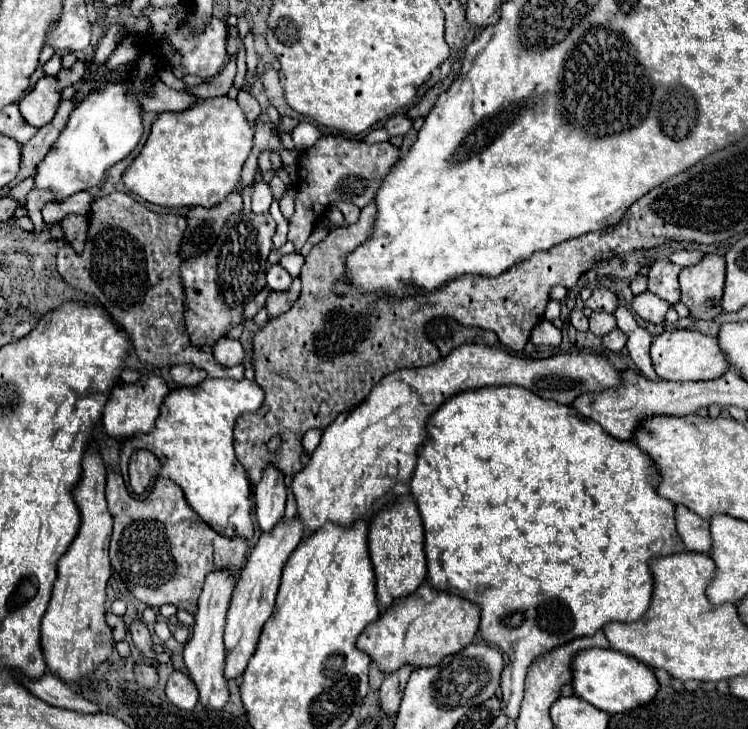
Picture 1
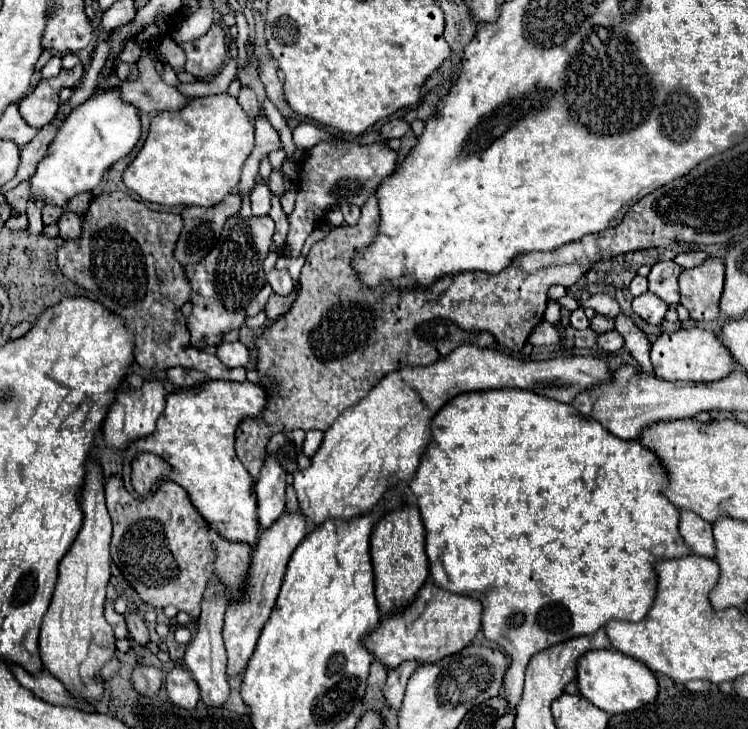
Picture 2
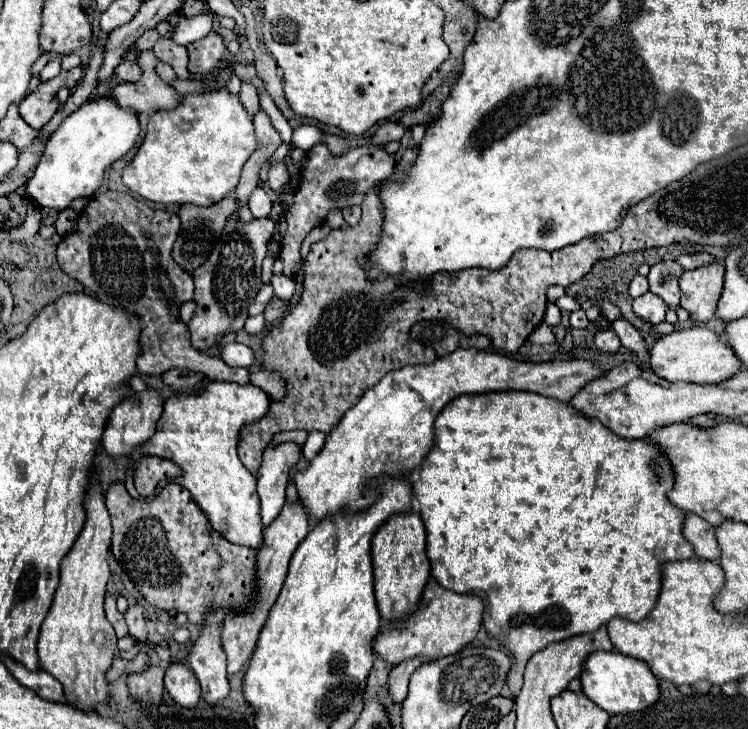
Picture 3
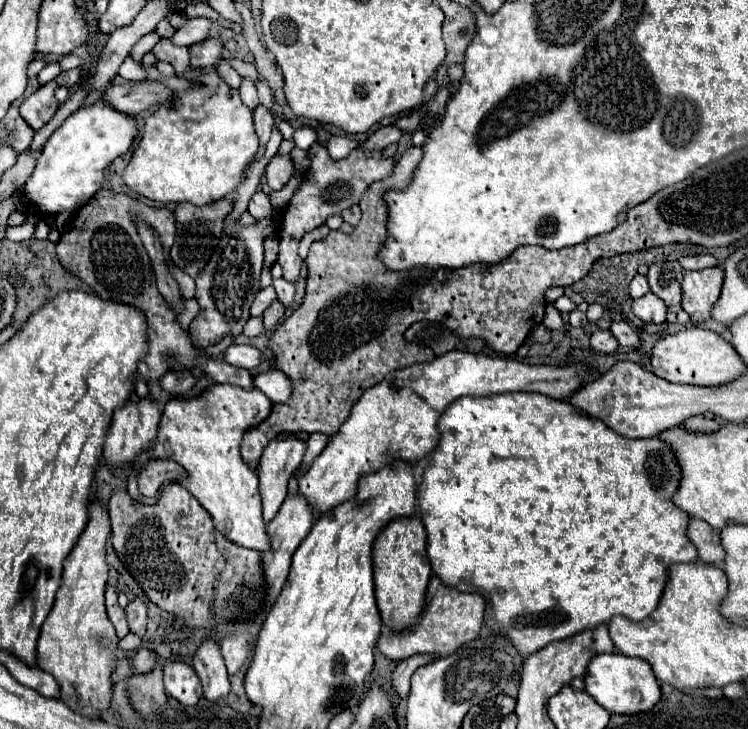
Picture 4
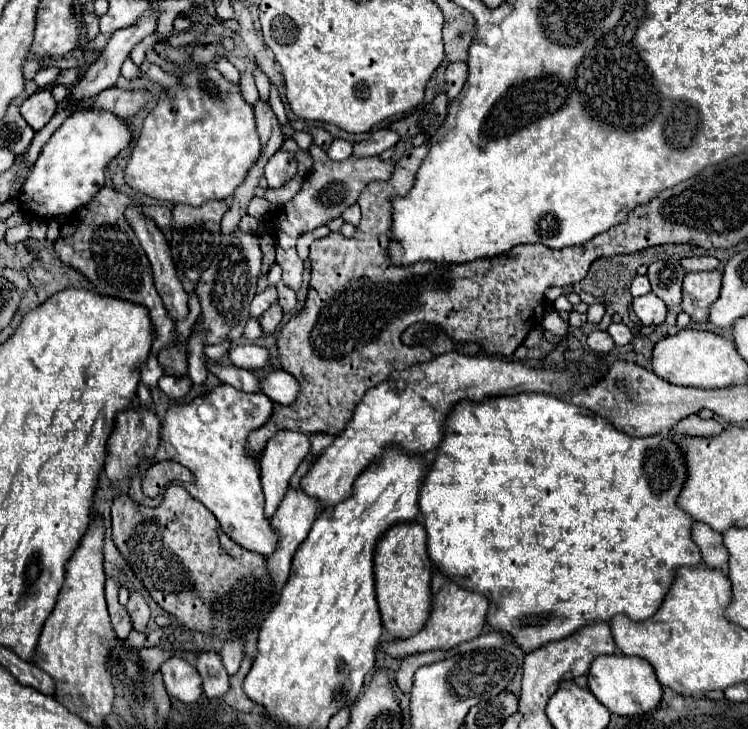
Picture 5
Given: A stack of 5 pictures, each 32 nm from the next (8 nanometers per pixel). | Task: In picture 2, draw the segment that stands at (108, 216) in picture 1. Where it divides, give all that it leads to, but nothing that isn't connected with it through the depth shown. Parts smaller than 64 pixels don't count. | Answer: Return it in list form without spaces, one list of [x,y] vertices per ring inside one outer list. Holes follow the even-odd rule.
[[[108,192],[94,196],[90,208],[82,216],[82,234],[78,240],[64,240],[58,248],[58,268],[72,282],[82,286],[84,290],[96,294],[98,302],[116,314],[126,318],[126,324],[136,330],[136,362],[142,370],[148,372],[164,372],[174,366],[186,366],[188,370],[200,370],[212,380],[232,380],[244,382],[246,368],[228,368],[214,354],[192,348],[190,332],[186,328],[186,320],[180,312],[182,304],[188,302],[192,286],[184,274],[184,268],[176,264],[172,252],[174,244],[182,230],[182,218],[170,212],[150,210],[144,202],[134,200],[126,192]]]

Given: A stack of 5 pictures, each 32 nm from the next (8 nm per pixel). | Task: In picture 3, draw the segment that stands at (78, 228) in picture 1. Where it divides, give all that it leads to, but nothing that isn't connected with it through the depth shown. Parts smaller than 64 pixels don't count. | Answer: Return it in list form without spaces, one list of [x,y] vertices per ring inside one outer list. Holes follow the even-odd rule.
[[[64,210],[64,212],[60,212],[58,218],[56,218],[56,222],[54,222],[56,232],[58,232],[60,236],[66,236],[66,234],[74,232],[74,230],[76,230],[76,226],[74,226],[76,218],[78,218],[78,212],[74,212],[74,210]]]

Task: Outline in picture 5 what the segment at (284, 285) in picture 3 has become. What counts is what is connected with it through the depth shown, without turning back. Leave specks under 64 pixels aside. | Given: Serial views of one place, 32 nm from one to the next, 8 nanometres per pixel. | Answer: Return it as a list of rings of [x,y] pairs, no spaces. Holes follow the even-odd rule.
[[[280,282],[278,284],[278,302],[280,302],[280,306],[282,306],[282,310],[284,310],[284,314],[294,314],[294,310],[296,310],[296,294],[294,292],[288,292],[288,288]]]

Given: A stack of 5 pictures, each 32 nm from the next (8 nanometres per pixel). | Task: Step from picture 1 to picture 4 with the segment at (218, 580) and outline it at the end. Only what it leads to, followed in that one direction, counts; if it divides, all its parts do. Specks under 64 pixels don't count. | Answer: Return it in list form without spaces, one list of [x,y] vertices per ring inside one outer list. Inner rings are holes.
[[[206,638],[202,646],[194,652],[194,670],[198,672],[208,700],[220,700],[230,692],[230,682],[224,666],[224,658],[218,650],[214,638]]]

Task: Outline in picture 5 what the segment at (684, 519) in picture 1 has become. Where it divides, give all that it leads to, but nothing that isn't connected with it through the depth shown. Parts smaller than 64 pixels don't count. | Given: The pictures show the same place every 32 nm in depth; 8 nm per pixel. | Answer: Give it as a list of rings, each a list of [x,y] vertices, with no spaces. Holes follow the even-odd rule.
[[[694,522],[692,526],[692,540],[698,544],[704,564],[712,570],[728,570],[728,550],[722,542],[722,534],[714,532],[702,522]]]

